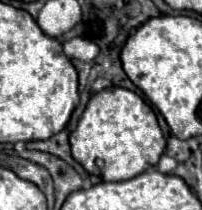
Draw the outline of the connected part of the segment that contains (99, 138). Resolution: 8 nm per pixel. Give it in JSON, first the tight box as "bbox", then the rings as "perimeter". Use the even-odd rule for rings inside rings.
{"bbox":[69,86,165,180],"perimeter":[[[111,86],[91,96],[77,128],[69,136],[73,158],[103,180],[131,180],[157,166],[165,152],[165,138],[153,108],[135,92]]]}

